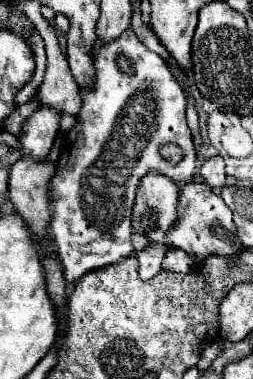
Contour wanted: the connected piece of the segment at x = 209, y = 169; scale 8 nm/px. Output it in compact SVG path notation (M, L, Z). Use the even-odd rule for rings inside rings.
M214 156L210 160L206 160L200 168L200 174L204 176L206 184L212 188L220 188L226 182L226 172L224 172L224 158L222 156Z

